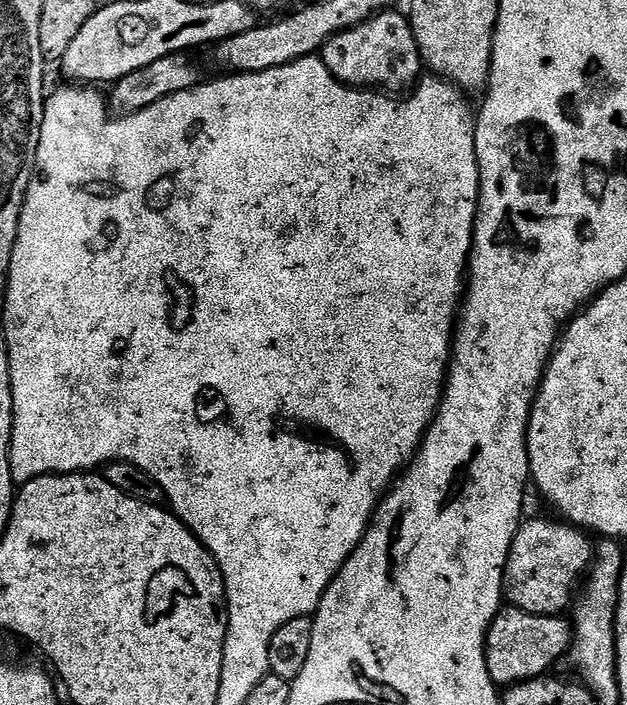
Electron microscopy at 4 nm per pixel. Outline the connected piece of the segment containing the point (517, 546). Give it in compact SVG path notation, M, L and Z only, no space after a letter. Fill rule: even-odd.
M525 519L510 546L510 555L504 567L507 603L534 615L559 616L567 613L574 600L572 591L576 588L576 580L583 581L584 571L587 568L589 571L594 564L593 537L571 522L555 519Z

